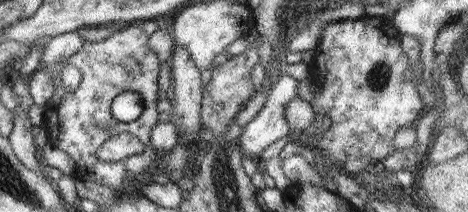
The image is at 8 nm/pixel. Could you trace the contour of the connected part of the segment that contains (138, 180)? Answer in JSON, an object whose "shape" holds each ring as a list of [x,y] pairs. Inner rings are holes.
{"shape":[[[132,23],[117,29],[102,41],[85,41],[80,49],[70,56],[65,63],[76,66],[82,72],[82,81],[75,90],[65,88],[60,82],[60,64],[42,66],[44,74],[49,74],[53,80],[55,94],[45,105],[45,122],[43,127],[49,133],[49,143],[67,154],[75,161],[74,175],[81,180],[99,182],[109,186],[116,196],[123,194],[137,194],[143,184],[149,184],[151,173],[158,168],[159,150],[154,149],[150,143],[150,132],[159,121],[157,111],[157,79],[159,76],[160,58],[151,50],[148,43],[150,37],[141,23]],[[121,66],[125,80],[120,84],[113,84],[116,77],[116,68]],[[122,92],[136,92],[144,103],[144,111],[133,123],[122,123],[113,118],[110,108],[112,100]],[[126,132],[136,136],[144,145],[141,154],[134,154],[125,160],[114,164],[102,164],[97,158],[97,149],[111,136]],[[131,172],[131,182],[126,180],[125,174]]]}

